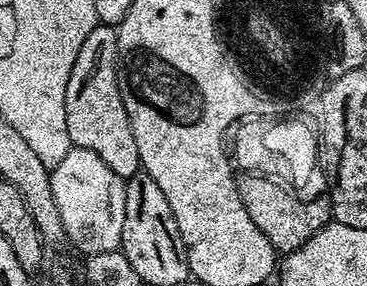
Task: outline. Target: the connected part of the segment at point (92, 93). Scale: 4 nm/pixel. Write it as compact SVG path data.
M96 24L81 45L77 62L73 62L73 74L69 74L69 86L65 86L65 126L69 126L72 145L93 150L113 174L130 178L140 172L137 142L133 142L133 130L123 101L119 34L112 25Z

